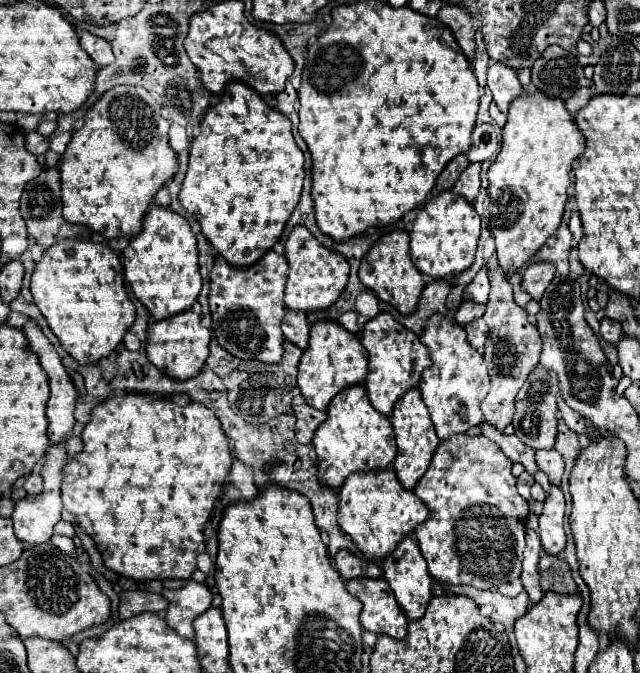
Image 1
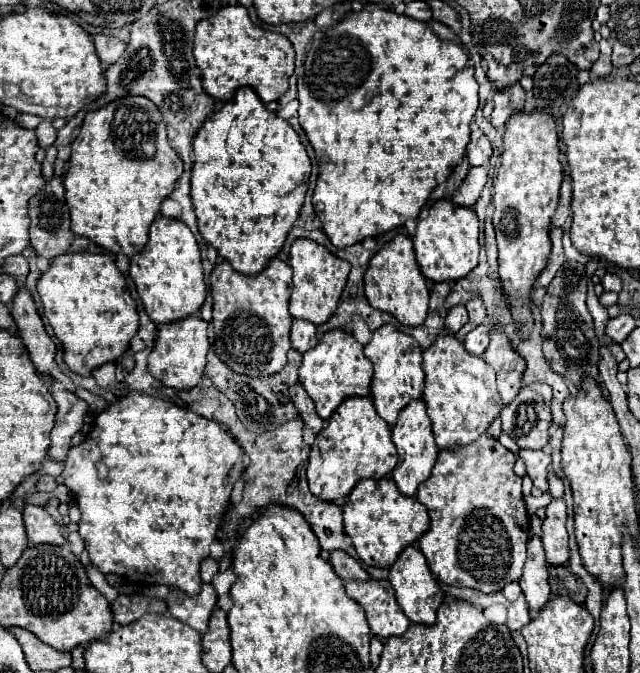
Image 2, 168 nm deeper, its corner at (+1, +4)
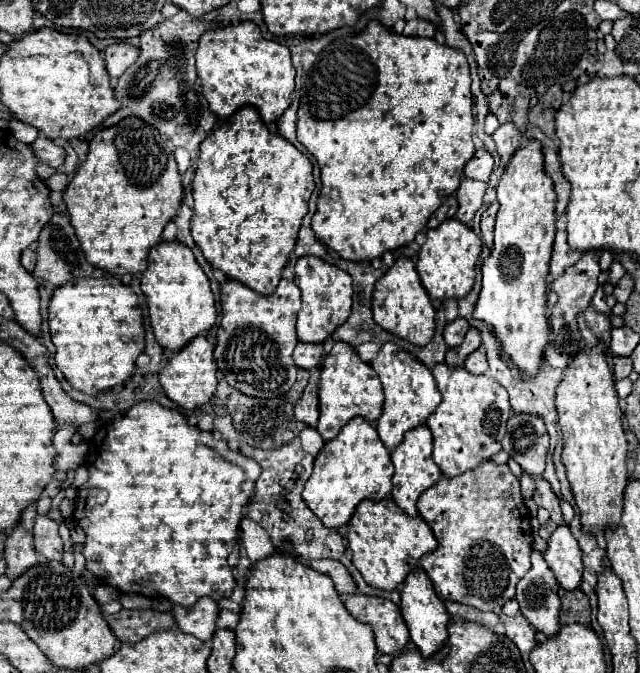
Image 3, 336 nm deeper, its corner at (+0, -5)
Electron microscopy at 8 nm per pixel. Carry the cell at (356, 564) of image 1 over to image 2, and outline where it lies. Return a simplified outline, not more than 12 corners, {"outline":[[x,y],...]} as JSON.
{"outline":[[332,551],[330,563],[344,579],[368,581],[370,575],[346,551]]}

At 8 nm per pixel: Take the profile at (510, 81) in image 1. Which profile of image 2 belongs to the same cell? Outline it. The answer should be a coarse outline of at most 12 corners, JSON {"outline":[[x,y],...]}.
{"outline":[[520,83],[494,89],[490,123],[502,129],[510,113],[524,107]]}

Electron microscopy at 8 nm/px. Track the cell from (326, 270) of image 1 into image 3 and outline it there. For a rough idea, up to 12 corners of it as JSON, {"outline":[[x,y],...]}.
{"outline":[[295,264],[301,342],[325,342],[351,314],[351,276]]}

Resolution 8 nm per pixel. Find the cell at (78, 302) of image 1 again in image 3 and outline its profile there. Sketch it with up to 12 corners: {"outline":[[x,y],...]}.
{"outline":[[115,278],[55,290],[55,364],[79,392],[125,384],[145,350]]}

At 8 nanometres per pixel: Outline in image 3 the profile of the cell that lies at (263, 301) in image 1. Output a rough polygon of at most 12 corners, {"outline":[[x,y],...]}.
{"outline":[[221,286],[215,362],[235,390],[285,396],[301,292]]}

